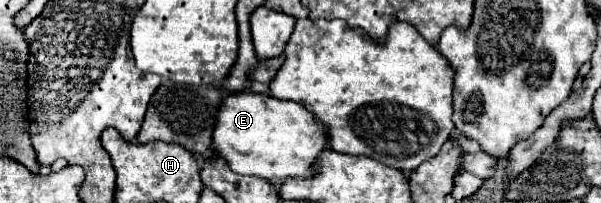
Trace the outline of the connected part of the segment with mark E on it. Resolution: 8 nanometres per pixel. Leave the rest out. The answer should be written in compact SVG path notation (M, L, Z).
M252 91L230 93L220 107L214 127L214 149L228 161L230 169L240 175L256 175L268 181L312 177L318 153L326 147L330 147L328 131L308 109L294 101L282 101Z

